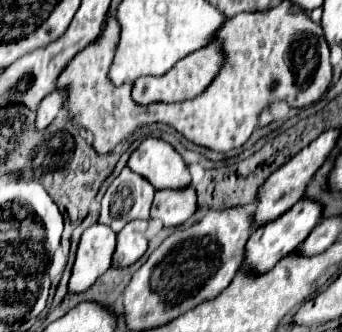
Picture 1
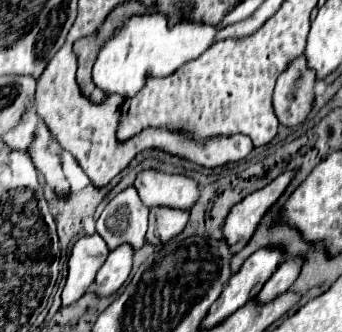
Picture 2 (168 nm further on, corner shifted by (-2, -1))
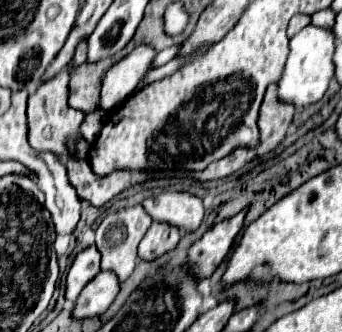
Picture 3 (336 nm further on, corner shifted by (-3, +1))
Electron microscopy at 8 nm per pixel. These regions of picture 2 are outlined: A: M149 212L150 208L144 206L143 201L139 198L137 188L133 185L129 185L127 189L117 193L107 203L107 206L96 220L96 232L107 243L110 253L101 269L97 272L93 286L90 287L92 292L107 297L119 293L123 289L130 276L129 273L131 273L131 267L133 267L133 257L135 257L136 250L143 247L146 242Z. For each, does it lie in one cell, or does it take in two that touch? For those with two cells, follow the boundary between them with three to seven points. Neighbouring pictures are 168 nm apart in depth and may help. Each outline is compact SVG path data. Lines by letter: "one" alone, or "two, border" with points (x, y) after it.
A: two, border (110, 250), (123, 242), (128, 242), (135, 250)

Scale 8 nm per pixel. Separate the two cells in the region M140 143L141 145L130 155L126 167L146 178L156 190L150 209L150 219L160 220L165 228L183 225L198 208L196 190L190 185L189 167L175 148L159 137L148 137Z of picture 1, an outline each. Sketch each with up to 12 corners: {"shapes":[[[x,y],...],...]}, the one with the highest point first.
{"shapes":[[[148,137],[126,167],[156,191],[189,187],[189,167],[173,146]],[[191,185],[158,190],[150,219],[183,225],[197,210]]]}

